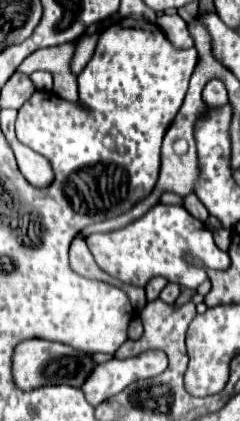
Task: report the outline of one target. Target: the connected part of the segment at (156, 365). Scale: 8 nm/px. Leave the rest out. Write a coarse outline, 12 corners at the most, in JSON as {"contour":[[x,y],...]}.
{"contour":[[144,351],[96,365],[80,389],[98,405],[133,382],[158,376],[166,354]]}

